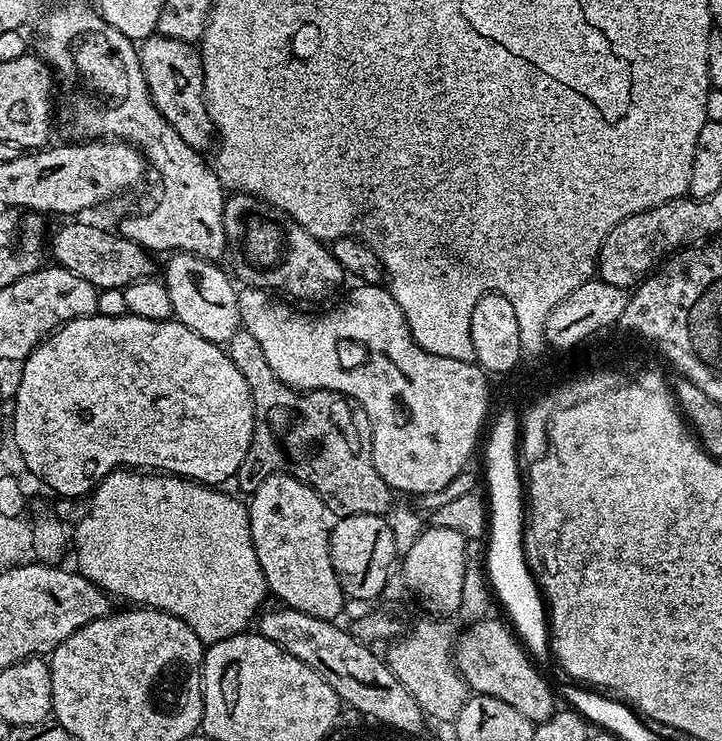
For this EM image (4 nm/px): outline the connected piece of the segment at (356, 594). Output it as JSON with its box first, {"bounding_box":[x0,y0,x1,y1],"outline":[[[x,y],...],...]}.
{"bounding_box":[328,514,398,600],"outline":[[[354,514],[353,516],[341,516],[331,525],[328,534],[330,546],[330,562],[334,562],[334,574],[338,574],[338,582],[342,586],[345,597],[352,600],[372,600],[376,595],[384,592],[386,582],[393,579],[394,569],[398,564],[398,555],[395,550],[392,525],[384,516],[374,514]]]}

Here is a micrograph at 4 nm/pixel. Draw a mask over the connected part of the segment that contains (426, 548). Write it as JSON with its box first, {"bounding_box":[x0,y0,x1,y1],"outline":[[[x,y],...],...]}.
{"bounding_box":[400,525,467,618],"outline":[[[431,525],[423,529],[414,546],[402,556],[400,576],[403,585],[414,592],[429,617],[448,618],[452,613],[459,613],[465,578],[467,541],[456,530]]]}

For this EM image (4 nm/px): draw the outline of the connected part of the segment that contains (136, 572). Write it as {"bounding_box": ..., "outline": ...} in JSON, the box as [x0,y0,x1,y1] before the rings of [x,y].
{"bounding_box":[74,470,269,646],"outline":[[[144,470],[111,472],[107,478],[91,489],[90,499],[87,501],[87,503],[89,502],[88,513],[84,517],[81,515],[75,521],[75,524],[77,523],[76,532],[74,528],[74,556],[76,552],[77,564],[75,567],[81,576],[85,576],[90,582],[97,584],[103,592],[108,593],[109,597],[116,599],[117,596],[120,600],[129,600],[129,605],[132,606],[156,608],[159,612],[165,612],[182,622],[186,622],[186,626],[190,626],[190,630],[194,630],[194,634],[198,634],[198,638],[206,646],[236,636],[239,632],[249,631],[265,607],[264,599],[269,599],[268,583],[262,574],[258,554],[254,550],[247,507],[243,503],[239,504],[234,497],[227,496],[226,493],[220,491],[224,490],[216,486],[197,484],[195,480],[185,480],[182,476],[149,474]]]}

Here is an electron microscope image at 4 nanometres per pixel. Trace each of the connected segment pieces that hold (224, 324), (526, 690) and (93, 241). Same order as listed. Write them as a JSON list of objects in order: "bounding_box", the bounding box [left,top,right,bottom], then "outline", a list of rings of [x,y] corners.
[{"bounding_box":[162,252,242,346],"outline":[[[188,252],[169,255],[167,260],[162,279],[170,290],[173,317],[194,330],[194,334],[221,346],[228,345],[230,338],[234,338],[234,334],[242,328],[236,297],[238,288],[233,277],[223,267],[220,269],[217,263],[202,260]]]},{"bounding_box":[454,619,558,725],"outline":[[[492,619],[475,621],[461,636],[459,633],[454,659],[460,676],[473,693],[510,702],[510,706],[514,706],[514,710],[532,721],[533,725],[546,722],[558,708],[552,697],[551,686],[540,677],[540,668],[530,659],[524,644],[514,635],[513,629],[503,619]]]},{"bounding_box":[50,224,153,290],"outline":[[[68,224],[65,228],[60,228],[56,232],[56,237],[50,240],[50,256],[52,256],[59,267],[70,270],[78,274],[78,278],[86,278],[86,282],[93,284],[96,289],[118,288],[123,290],[128,284],[136,280],[142,280],[153,275],[152,260],[145,249],[140,248],[134,242],[130,242],[119,236],[115,231],[103,232],[100,228],[95,228],[92,224]]]}]

